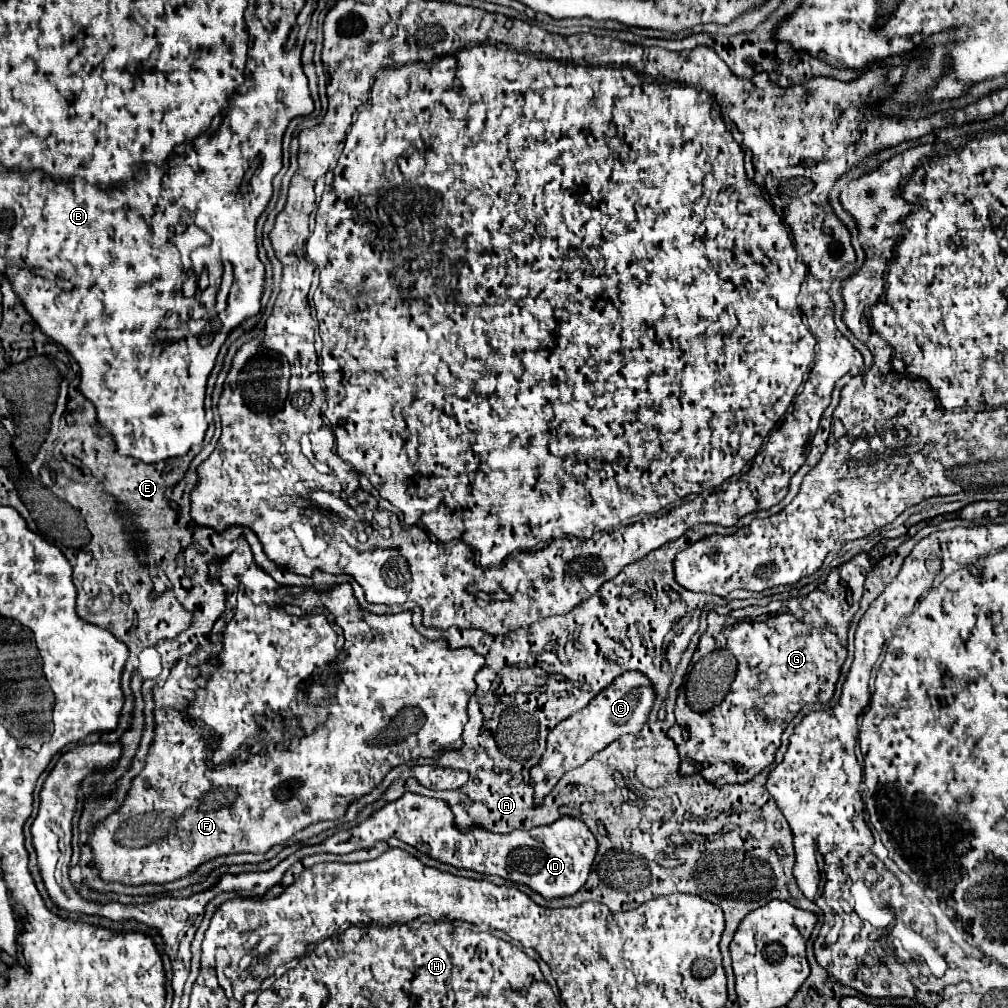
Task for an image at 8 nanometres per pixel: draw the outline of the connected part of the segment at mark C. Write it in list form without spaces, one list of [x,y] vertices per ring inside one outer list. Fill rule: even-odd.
[[[624,671],[606,689],[602,689],[582,711],[560,721],[548,733],[548,749],[544,751],[542,759],[530,769],[530,783],[534,785],[536,805],[542,803],[544,795],[548,795],[554,789],[554,785],[566,771],[580,767],[596,751],[604,749],[614,739],[626,733],[638,733],[644,727],[654,701],[656,701],[654,683],[640,671]]]

